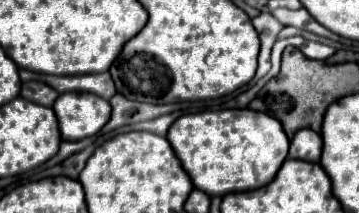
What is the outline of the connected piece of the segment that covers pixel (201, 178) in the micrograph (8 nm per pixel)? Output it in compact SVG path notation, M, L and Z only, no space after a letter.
M224 109L224 111L202 111L194 115L182 115L172 123L166 139L170 141L178 159L182 161L182 167L190 175L194 187L202 189L210 197L234 191L250 191L270 183L278 173L278 169L282 167L284 159L288 157L288 137L280 121L252 109Z

